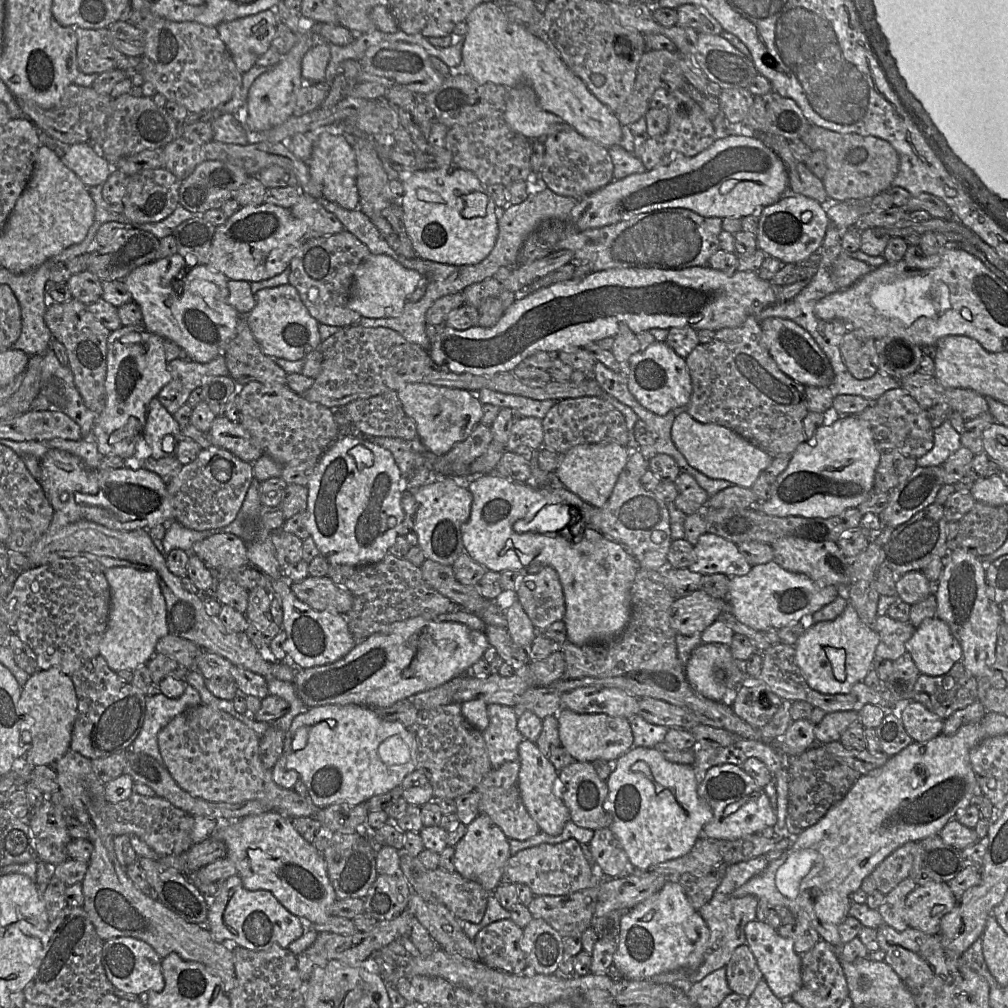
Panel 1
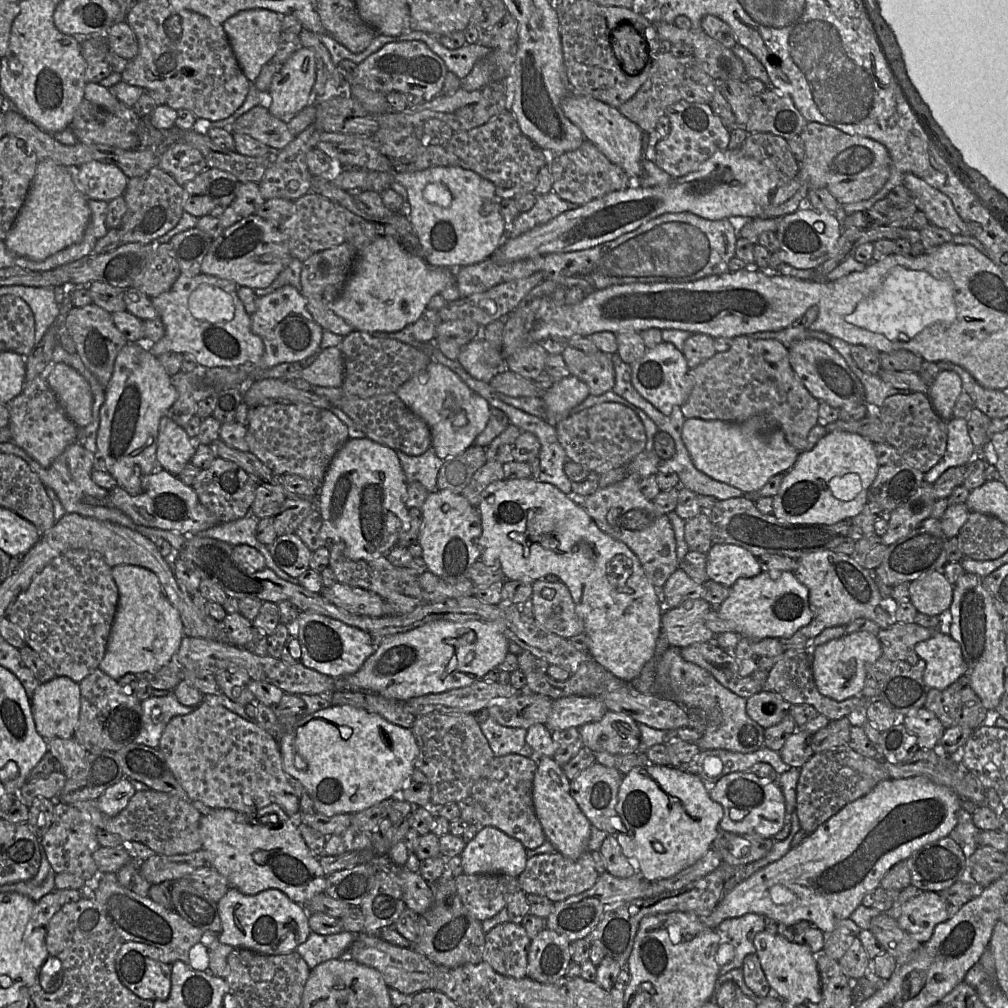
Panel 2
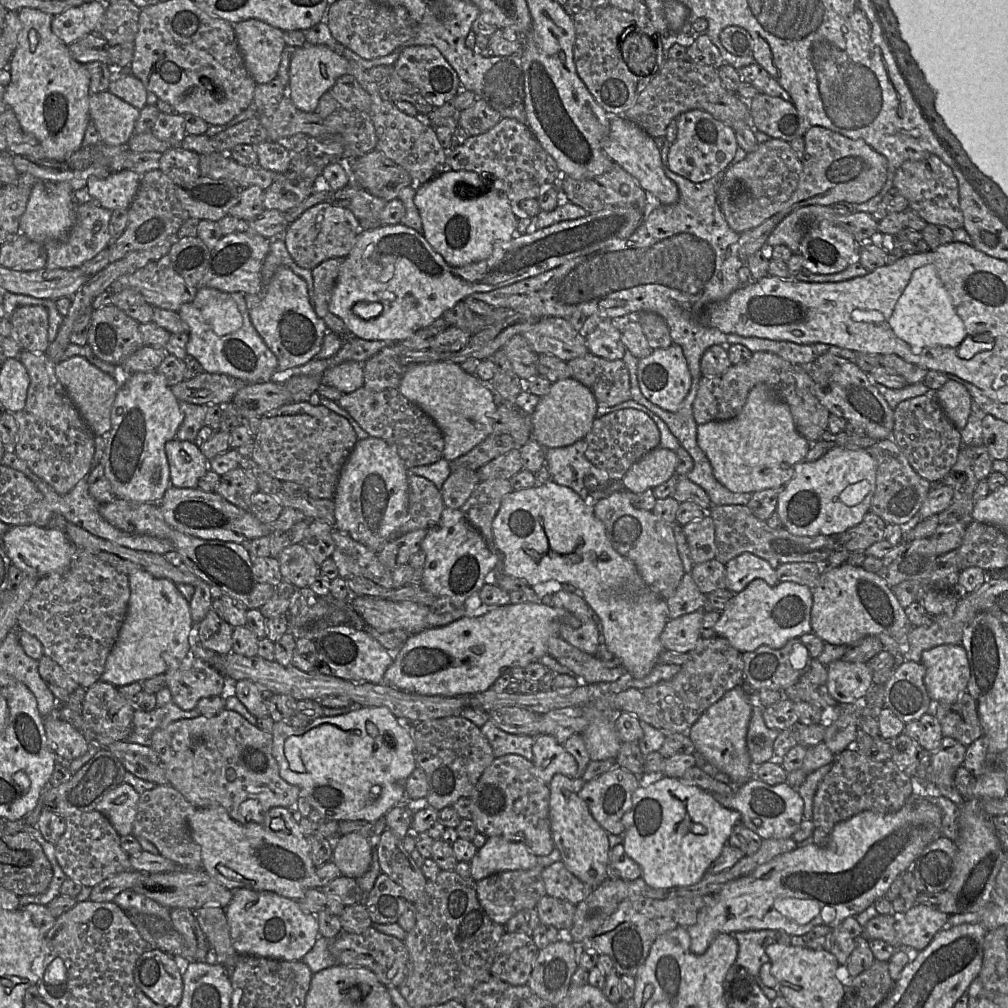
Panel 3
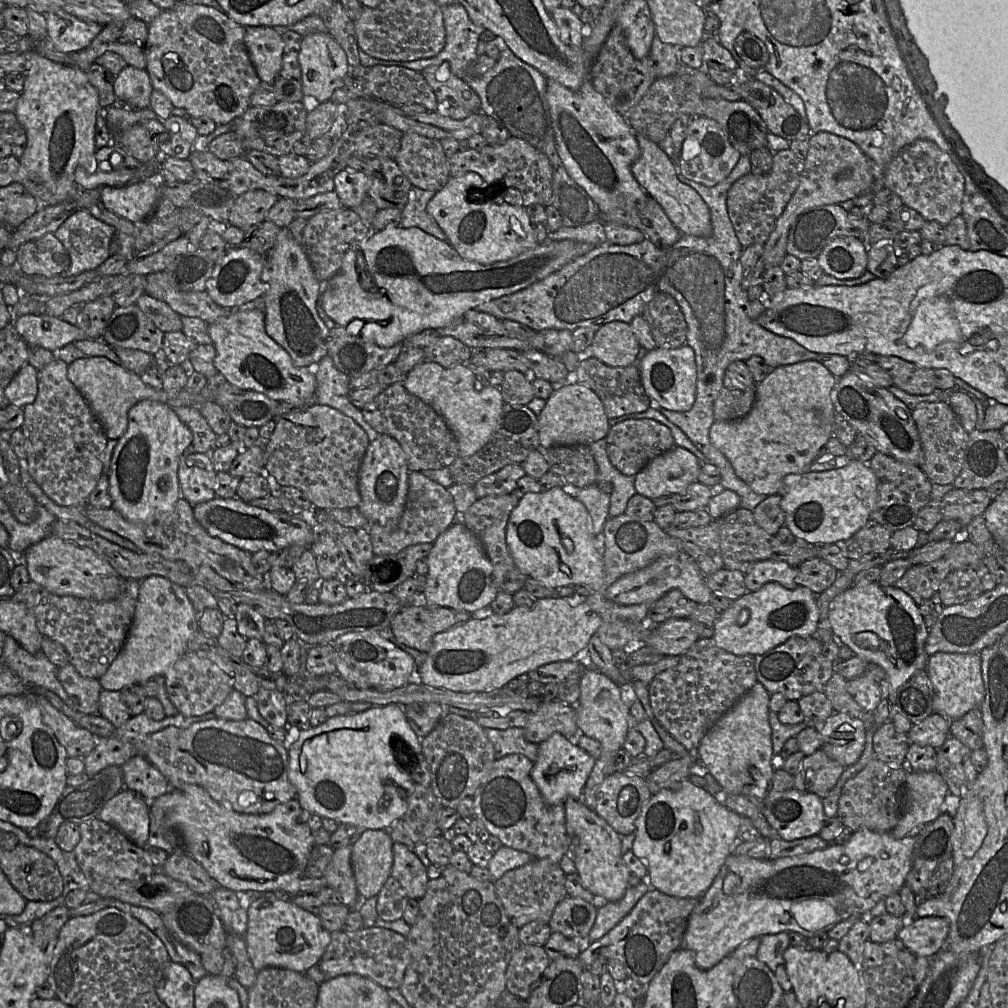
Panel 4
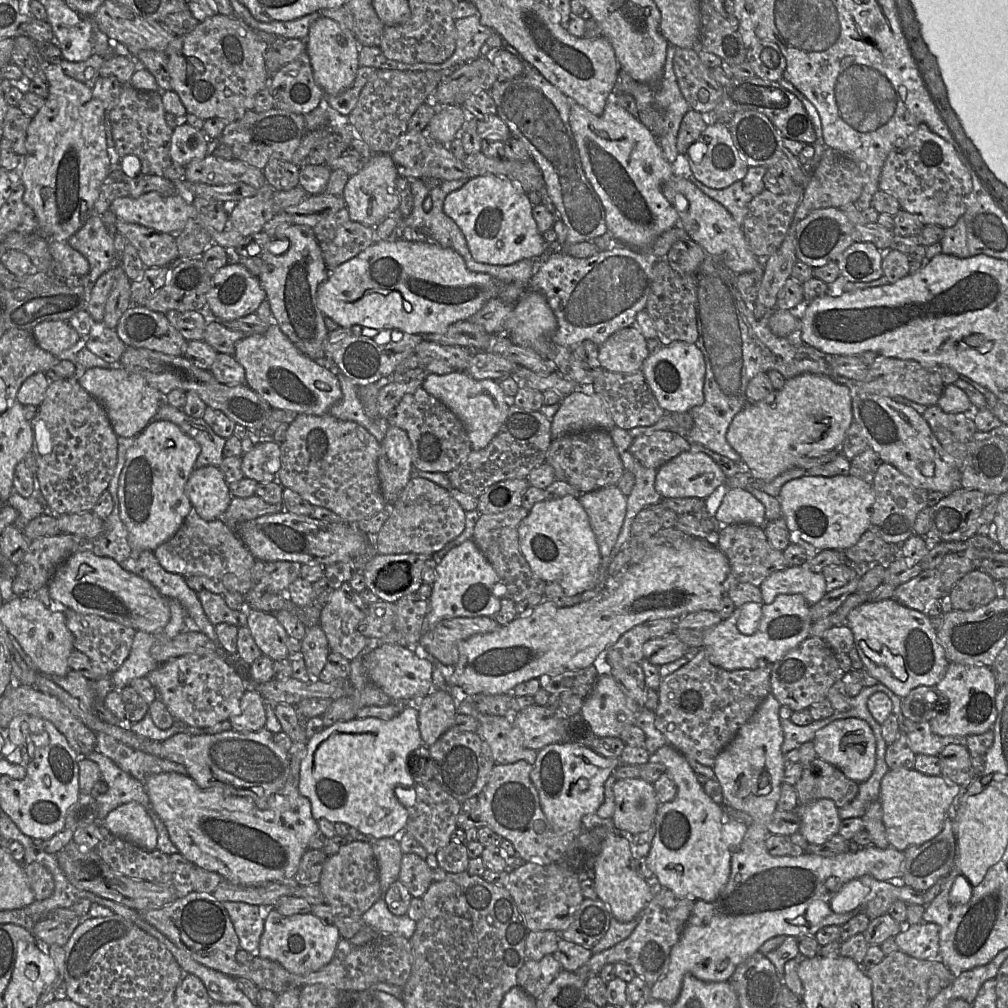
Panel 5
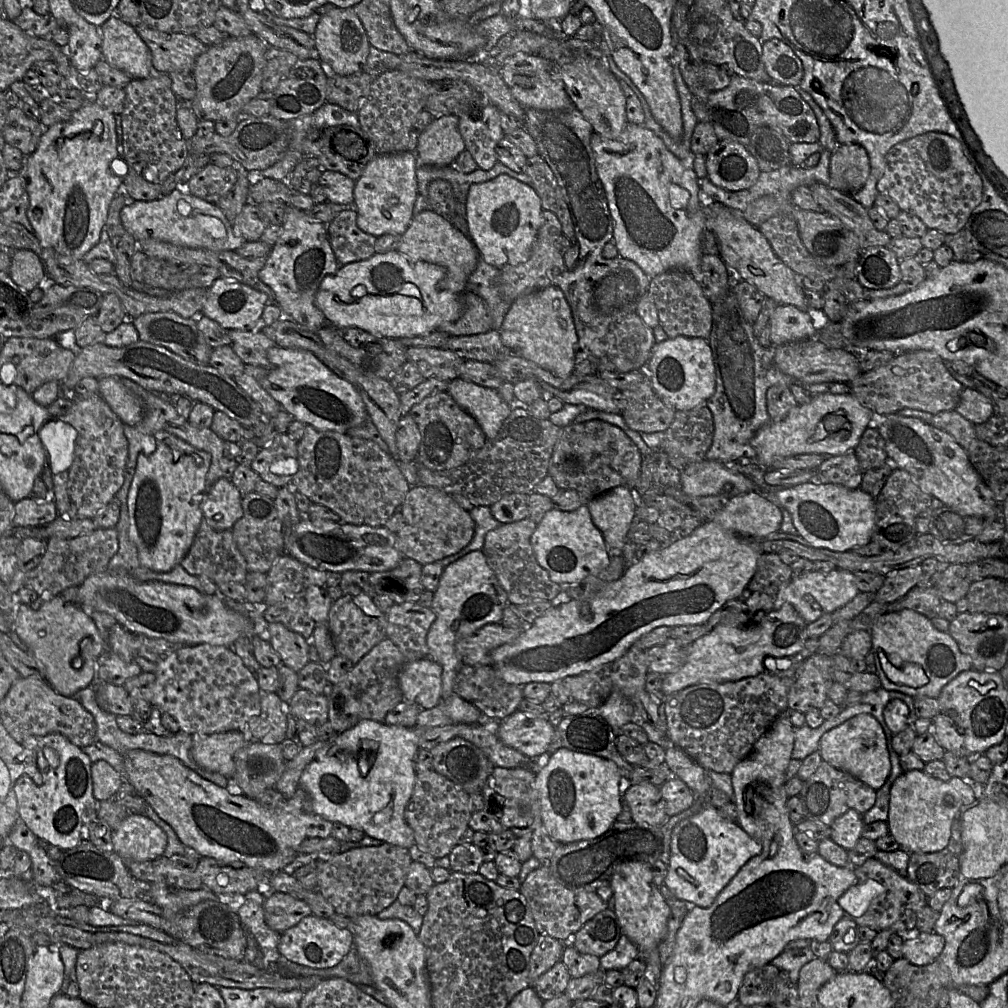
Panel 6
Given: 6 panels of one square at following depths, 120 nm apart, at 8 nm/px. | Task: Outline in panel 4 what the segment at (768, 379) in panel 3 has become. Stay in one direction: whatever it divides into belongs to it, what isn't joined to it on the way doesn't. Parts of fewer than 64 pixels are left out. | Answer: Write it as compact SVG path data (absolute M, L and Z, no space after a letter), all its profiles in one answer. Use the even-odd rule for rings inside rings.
M755 387L745 390L723 388L714 402L715 422L731 422L746 416L755 402Z

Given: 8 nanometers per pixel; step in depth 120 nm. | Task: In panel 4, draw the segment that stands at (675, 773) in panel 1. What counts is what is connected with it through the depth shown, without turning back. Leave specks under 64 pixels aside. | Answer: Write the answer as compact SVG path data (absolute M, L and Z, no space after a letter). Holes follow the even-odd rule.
M689 779L673 783L671 789L662 789L644 804L635 821L632 853L647 868L652 886L669 896L700 899L709 890L737 843L742 816L731 811Z

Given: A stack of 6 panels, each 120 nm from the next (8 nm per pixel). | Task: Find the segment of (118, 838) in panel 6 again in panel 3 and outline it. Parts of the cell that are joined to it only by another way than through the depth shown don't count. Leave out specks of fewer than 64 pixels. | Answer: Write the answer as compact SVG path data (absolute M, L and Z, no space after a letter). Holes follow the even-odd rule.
M122 783L107 794L95 811L105 816L120 836L132 835L140 794L130 785Z

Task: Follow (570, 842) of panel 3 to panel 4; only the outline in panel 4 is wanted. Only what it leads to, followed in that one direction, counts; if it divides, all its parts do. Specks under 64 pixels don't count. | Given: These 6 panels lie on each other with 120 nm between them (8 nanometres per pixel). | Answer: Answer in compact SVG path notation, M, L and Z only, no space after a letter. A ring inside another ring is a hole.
M568 798L564 801L563 806L566 830L571 841L567 854L575 864L582 885L598 901L619 901L630 886L641 883L642 879L632 876L623 861L621 835L581 800Z

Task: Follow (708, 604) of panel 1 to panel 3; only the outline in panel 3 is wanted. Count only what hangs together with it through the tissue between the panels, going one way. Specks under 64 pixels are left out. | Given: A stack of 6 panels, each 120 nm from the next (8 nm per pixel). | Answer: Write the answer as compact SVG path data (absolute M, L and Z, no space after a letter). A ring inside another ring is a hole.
M698 610L669 619L661 633L663 648L680 653L692 651L702 638L702 614L703 610Z

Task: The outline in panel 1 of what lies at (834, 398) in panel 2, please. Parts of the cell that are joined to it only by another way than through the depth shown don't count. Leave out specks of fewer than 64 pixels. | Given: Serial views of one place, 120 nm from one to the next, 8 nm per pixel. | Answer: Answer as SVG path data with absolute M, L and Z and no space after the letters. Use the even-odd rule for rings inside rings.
M769 317L760 322L765 346L780 370L803 386L829 387L834 372L829 359L811 334L789 319Z

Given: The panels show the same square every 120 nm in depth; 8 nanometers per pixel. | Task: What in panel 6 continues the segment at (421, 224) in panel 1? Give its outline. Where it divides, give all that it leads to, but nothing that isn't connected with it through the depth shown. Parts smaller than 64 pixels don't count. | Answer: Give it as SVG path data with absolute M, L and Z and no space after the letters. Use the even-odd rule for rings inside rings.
M502 174L473 184L464 205L468 237L487 264L501 268L518 265L529 258L543 224L541 200L534 188Z

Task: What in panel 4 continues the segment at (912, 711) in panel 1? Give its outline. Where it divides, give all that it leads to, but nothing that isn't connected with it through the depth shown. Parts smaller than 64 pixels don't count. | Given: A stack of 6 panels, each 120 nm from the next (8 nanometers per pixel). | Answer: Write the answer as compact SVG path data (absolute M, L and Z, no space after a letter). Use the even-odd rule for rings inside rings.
M931 714L921 722L913 724L908 732L910 743L930 746L938 750L951 736L949 723L950 720L942 715Z

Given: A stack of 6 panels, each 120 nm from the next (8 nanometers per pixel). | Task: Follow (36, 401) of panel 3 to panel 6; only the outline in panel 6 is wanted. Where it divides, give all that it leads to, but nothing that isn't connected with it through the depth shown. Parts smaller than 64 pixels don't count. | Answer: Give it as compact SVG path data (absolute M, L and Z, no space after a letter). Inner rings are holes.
M98 393L76 395L72 400L72 406L63 416L59 418L51 416L51 418L60 419L63 420L64 422L69 423L77 430L78 436L75 443L73 462L67 470L57 473L53 476L53 491L49 496L49 499L54 501L58 511L58 515L60 516L65 516L71 519L88 519L88 518L93 519L105 508L105 506L109 503L109 501L116 496L116 493L119 491L124 481L124 473L128 457L128 442L123 433L122 422Z

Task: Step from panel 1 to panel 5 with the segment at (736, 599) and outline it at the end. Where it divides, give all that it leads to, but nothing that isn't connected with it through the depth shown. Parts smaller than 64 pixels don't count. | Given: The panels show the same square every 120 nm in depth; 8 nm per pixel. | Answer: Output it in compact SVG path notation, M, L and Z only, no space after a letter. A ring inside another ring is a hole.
M780 594L772 603L762 603L761 611L761 619L752 634L743 634L737 628L741 607L736 607L729 618L704 630L703 647L713 665L728 671L764 667L767 662L780 660L809 636L813 624L811 606L802 595Z

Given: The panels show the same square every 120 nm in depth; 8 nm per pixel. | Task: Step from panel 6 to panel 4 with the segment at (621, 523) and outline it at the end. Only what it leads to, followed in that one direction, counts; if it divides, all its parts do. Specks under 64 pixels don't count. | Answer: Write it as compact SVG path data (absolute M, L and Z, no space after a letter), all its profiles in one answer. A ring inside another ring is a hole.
M565 484L563 490L586 507L591 519L594 535L601 534L606 521L610 517L610 494L601 491L597 485L576 489L569 484Z

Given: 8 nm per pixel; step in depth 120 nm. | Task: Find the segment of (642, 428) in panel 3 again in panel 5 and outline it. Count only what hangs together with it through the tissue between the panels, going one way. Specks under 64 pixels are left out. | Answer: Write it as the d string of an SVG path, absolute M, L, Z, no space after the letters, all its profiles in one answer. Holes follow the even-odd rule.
M660 430L634 438L630 453L642 466L657 470L690 448L687 439L677 433Z

